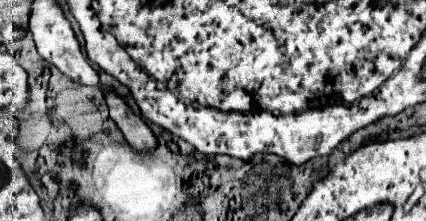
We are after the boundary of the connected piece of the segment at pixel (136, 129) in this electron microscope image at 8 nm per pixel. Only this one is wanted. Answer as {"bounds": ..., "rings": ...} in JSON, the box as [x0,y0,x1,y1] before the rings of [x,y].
{"bounds":[105,91,157,153],"rings":[[[107,91],[105,99],[107,99],[107,105],[109,105],[109,115],[117,123],[117,127],[121,129],[123,137],[127,139],[127,143],[135,151],[141,151],[141,153],[149,153],[151,149],[155,149],[157,137],[147,127],[147,123],[141,117],[137,117],[127,107],[127,103],[121,97],[117,97],[113,91]]]}

